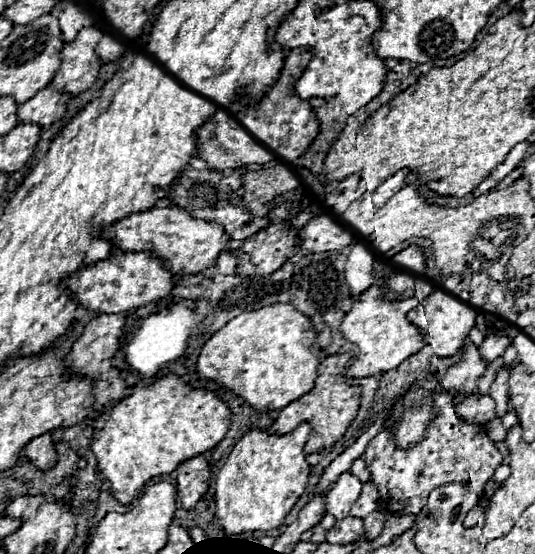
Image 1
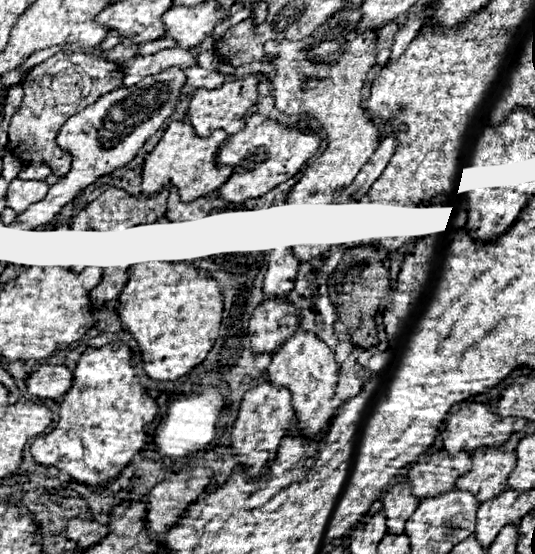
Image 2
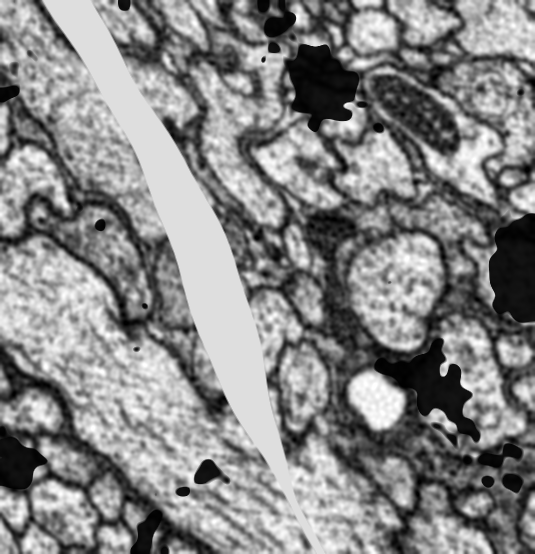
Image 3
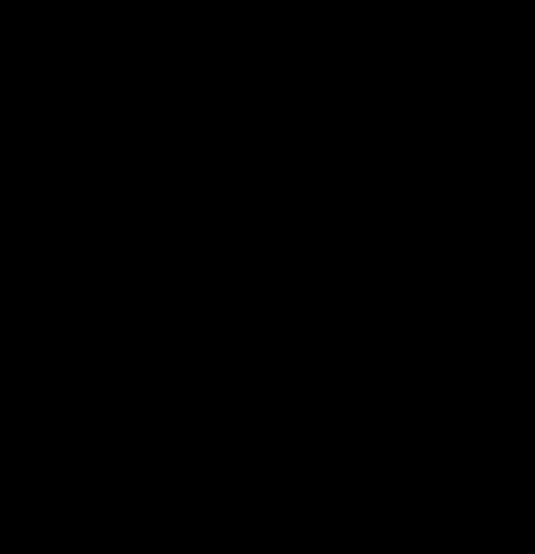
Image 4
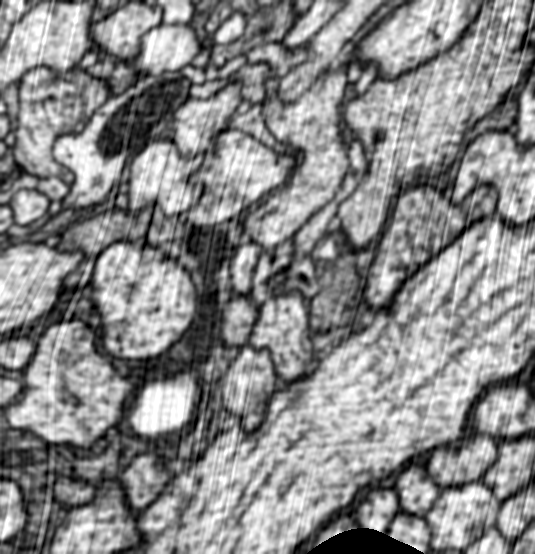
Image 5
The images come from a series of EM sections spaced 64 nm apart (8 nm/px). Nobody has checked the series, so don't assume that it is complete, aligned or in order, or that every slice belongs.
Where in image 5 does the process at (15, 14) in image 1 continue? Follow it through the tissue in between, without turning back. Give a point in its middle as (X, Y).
(514, 516)

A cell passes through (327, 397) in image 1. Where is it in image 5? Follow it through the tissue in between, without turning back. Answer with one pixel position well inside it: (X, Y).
(96, 235)

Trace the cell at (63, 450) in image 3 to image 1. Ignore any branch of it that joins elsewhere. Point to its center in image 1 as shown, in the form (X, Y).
(80, 64)

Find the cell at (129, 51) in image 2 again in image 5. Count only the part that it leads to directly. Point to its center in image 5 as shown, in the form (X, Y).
(103, 71)

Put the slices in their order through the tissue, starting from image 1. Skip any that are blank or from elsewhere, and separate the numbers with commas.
1, 2, 3, 5

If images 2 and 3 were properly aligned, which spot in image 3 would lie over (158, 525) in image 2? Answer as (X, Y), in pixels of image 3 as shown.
(394, 496)

